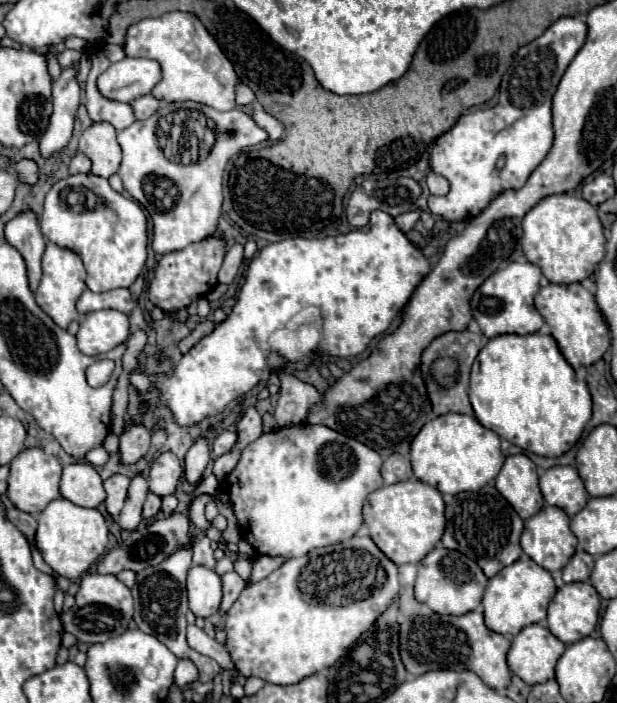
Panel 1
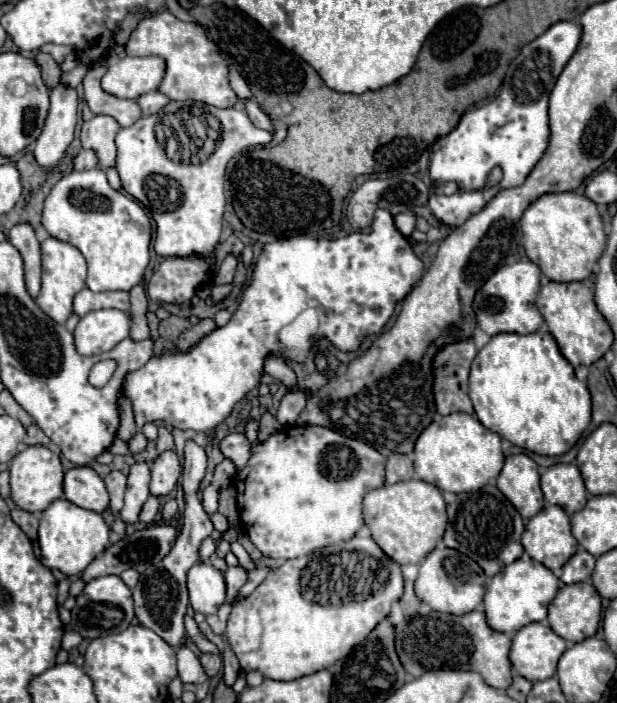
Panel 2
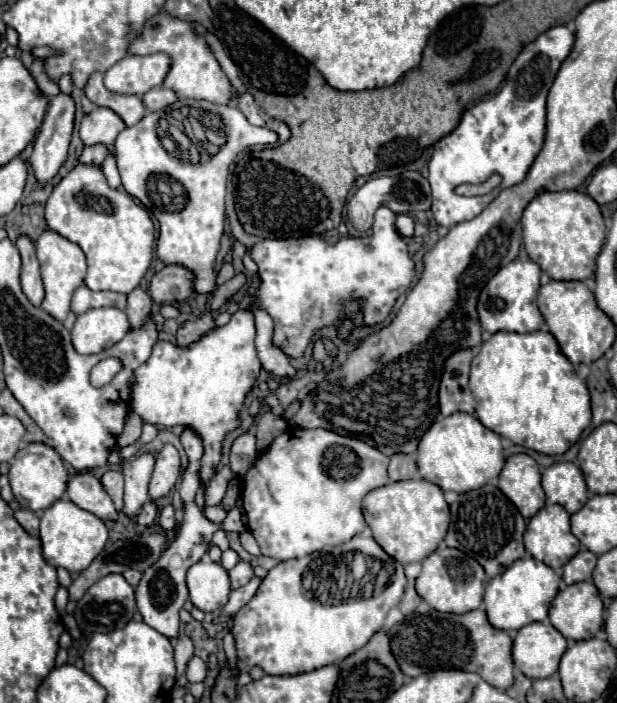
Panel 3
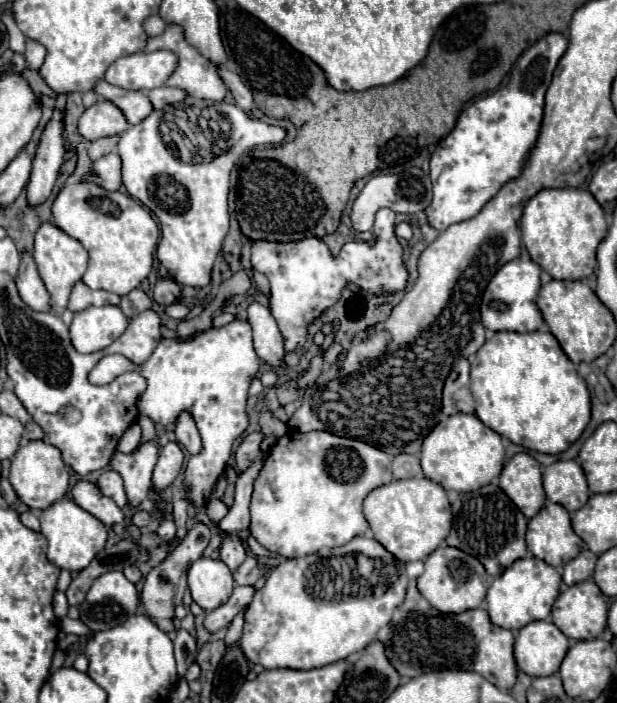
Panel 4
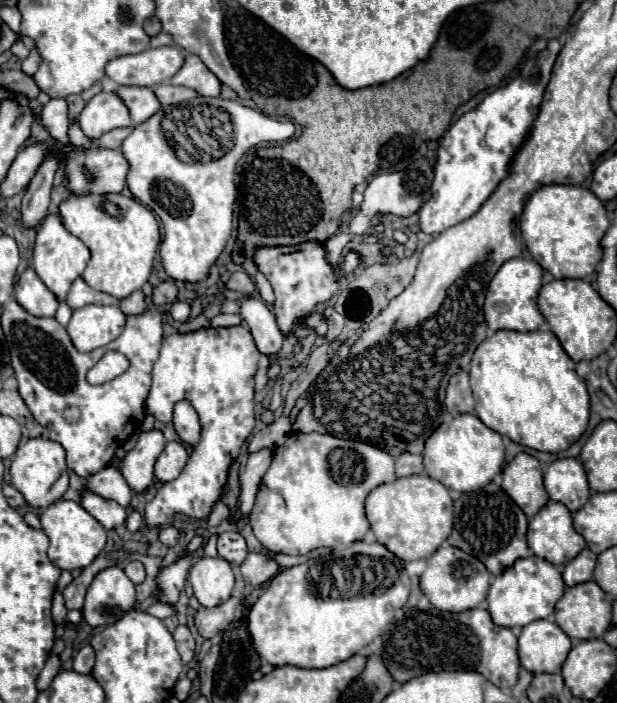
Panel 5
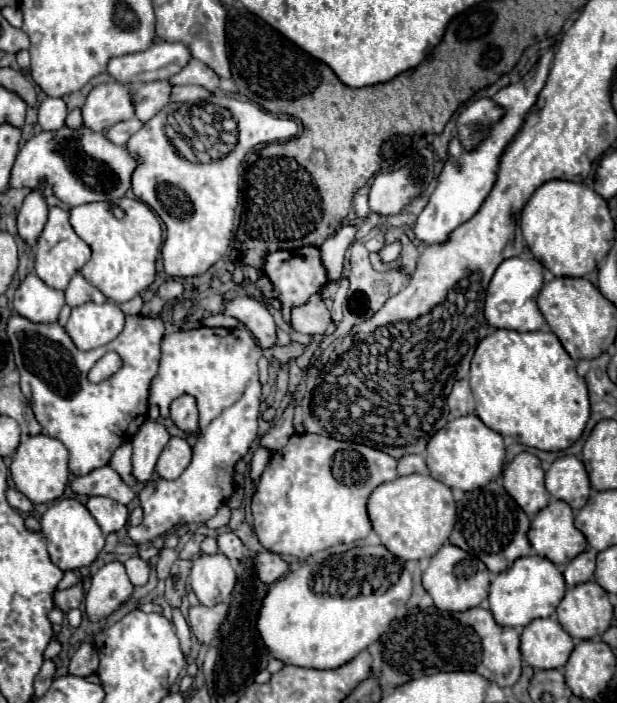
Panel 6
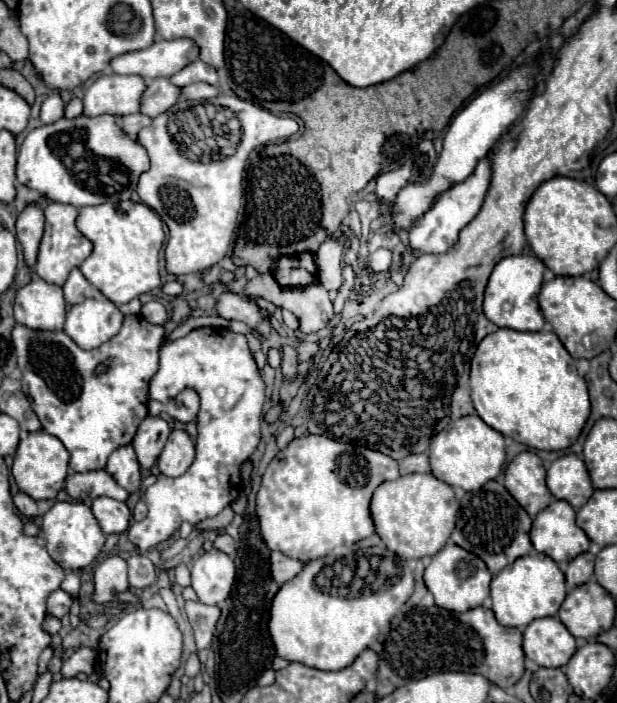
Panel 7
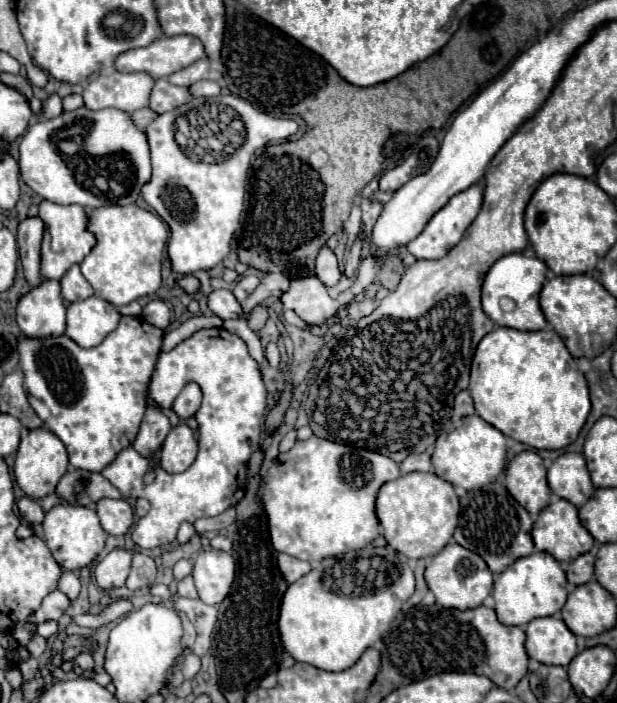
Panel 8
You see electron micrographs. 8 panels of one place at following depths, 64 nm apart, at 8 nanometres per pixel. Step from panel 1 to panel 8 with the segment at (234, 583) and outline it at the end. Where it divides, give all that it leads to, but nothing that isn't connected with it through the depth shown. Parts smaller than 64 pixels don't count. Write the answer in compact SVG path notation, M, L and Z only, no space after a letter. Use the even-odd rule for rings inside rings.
M278 554L278 570L280 570L282 578L288 584L292 584L292 582L296 582L296 578L304 576L310 570L310 564L302 562L298 558L292 558L288 554Z

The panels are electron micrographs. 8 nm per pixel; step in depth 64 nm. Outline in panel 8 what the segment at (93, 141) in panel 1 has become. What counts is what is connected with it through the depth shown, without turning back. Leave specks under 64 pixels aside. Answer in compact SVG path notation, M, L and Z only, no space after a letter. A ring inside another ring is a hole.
M112 72L94 78L84 90L84 106L88 110L118 108L122 112L136 112L148 106L154 78L144 72Z

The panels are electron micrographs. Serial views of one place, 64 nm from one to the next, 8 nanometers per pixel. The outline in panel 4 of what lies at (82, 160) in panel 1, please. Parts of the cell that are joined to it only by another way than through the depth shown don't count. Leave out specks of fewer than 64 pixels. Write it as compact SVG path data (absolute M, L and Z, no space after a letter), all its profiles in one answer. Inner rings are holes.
M118 134L112 138L98 138L94 142L88 144L88 156L90 160L98 160L104 154L110 154L116 150L116 142L118 142Z

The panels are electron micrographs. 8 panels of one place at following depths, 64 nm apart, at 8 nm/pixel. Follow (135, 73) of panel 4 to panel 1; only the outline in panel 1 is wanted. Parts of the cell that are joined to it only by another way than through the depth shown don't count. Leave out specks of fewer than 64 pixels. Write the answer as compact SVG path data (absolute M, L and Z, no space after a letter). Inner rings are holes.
M124 58L100 74L96 86L100 94L116 102L132 102L152 92L160 80L160 64L148 58Z

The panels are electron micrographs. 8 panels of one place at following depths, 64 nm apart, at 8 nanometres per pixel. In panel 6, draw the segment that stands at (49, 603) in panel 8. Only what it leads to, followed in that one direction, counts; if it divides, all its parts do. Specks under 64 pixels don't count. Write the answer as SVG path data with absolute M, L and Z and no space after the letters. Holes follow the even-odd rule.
M80 580L78 584L62 590L62 592L60 592L60 590L54 592L54 604L56 604L64 614L70 612L72 608L80 608L82 598L84 598L84 584L82 584L82 580Z

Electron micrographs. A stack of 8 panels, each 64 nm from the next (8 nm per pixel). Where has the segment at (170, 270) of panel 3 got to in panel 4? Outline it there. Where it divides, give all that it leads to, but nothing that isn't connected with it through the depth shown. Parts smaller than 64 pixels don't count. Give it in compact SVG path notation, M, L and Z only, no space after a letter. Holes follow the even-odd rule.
M166 274L164 278L156 280L154 292L152 292L154 300L156 300L158 304L164 304L164 306L174 304L174 302L180 298L180 294L182 294L182 286L174 280L172 274Z

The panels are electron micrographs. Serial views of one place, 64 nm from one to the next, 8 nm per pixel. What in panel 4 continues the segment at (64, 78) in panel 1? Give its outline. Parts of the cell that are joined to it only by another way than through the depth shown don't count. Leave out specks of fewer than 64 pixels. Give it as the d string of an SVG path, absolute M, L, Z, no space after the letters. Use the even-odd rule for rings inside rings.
M54 110L50 122L46 124L34 160L32 160L32 176L28 184L28 202L38 204L42 202L58 176L58 170L64 162L64 124L66 120L66 110Z

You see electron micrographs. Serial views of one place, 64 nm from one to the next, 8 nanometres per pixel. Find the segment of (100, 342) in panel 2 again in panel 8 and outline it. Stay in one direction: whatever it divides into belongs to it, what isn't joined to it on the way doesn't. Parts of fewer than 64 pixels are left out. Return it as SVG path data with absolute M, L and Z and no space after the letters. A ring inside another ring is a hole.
M98 296L72 302L66 312L66 336L82 348L94 348L116 330L120 318L116 306Z

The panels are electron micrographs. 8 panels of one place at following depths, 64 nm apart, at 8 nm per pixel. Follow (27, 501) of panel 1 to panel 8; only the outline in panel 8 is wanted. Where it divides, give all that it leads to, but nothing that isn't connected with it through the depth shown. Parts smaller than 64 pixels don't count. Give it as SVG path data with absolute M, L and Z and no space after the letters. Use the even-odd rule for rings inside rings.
M46 428L24 432L14 462L14 476L24 494L28 494L34 500L54 494L60 478L66 474L66 468L68 468L68 452L56 434L52 434Z

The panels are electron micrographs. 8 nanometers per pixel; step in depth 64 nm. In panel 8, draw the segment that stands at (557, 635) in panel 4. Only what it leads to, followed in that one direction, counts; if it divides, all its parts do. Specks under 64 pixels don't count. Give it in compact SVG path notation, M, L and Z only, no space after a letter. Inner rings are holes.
M560 616L536 618L526 628L526 652L540 664L568 666L578 654L576 636Z

